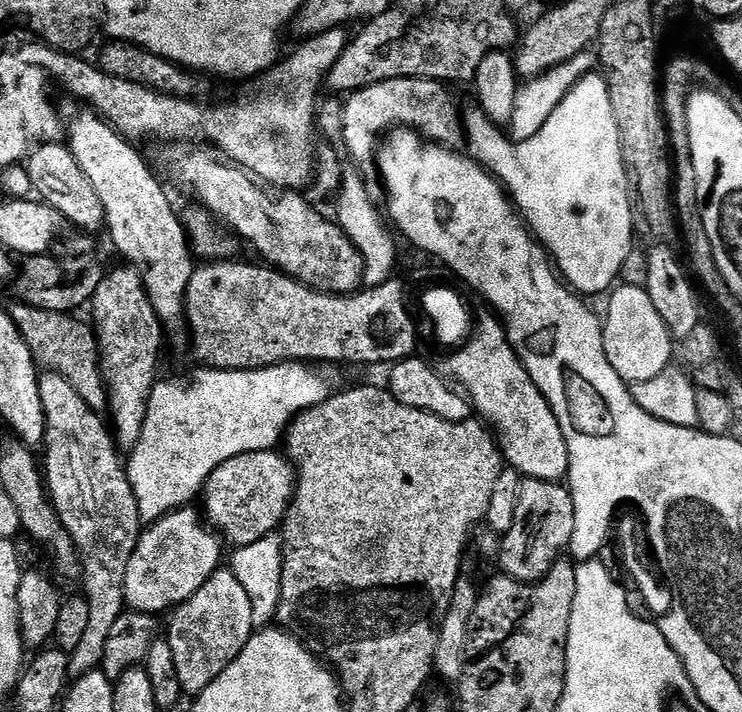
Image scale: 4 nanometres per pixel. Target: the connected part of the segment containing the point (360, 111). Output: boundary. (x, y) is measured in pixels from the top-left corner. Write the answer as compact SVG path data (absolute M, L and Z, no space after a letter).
M403 76L360 88L343 101L342 142L348 146L348 152L356 163L353 164L355 171L367 181L368 192L373 198L379 197L382 192L381 181L377 179L378 149L382 138L387 137L389 132L401 126L411 128L440 146L456 146L459 140L461 143L465 139L462 104L456 101L455 94L448 88L451 87L447 83L438 80Z

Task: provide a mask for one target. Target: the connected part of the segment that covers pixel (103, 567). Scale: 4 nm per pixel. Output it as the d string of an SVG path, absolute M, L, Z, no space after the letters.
M44 372L40 376L40 393L42 394L42 410L46 414L46 434L42 445L42 471L46 477L48 485L48 495L52 498L52 506L56 513L62 518L62 522L66 526L66 530L70 534L70 538L74 538L76 548L80 551L80 562L82 565L82 595L88 601L90 606L90 623L86 626L86 634L82 634L82 642L78 642L78 646L74 646L74 650L70 654L70 672L73 677L84 676L87 672L94 672L99 669L102 662L102 654L106 654L106 638L113 628L114 622L118 622L118 618L126 611L124 602L124 587L126 586L126 566L130 566L130 558L136 549L136 543L140 541L140 533L142 531L142 521L140 511L138 510L138 502L134 498L134 490L128 481L125 461L120 460L121 453L118 451L118 445L114 439L113 433L110 431L109 425L100 421L101 415L93 411L90 406L86 406L86 402L82 402L78 392L74 390L74 386L70 386L70 382L66 382L64 378L53 372Z

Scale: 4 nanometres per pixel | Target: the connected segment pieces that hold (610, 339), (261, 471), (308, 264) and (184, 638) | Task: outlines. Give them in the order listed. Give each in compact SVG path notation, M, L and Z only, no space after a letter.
M622 284L611 293L613 296L608 304L608 317L605 315L602 320L604 349L610 358L610 366L614 366L618 375L633 385L662 374L662 370L673 363L674 339L654 308L647 287Z
M279 451L238 454L218 466L202 484L203 515L207 523L229 545L237 544L247 550L264 536L271 536L284 523L284 515L296 493L297 475L292 461Z
M172 142L161 148L164 149L160 152L160 164L168 171L169 178L184 188L192 188L193 194L200 199L197 201L203 207L227 225L241 241L249 240L256 247L257 254L261 256L259 259L265 265L275 268L277 272L284 272L316 292L331 292L334 296L347 296L361 291L364 284L364 263L358 246L350 242L350 238L341 230L339 224L331 219L324 220L322 213L315 212L308 205L304 194L266 184L260 177L247 172L239 164L232 163L217 149L200 142Z
M230 570L215 572L186 603L171 613L172 625L166 639L170 650L174 650L174 666L185 693L199 694L222 674L238 658L238 654L252 637L252 607L242 582Z

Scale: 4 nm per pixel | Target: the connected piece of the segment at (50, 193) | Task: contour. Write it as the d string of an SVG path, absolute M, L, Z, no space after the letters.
M64 142L42 144L32 149L26 160L30 174L32 191L43 203L58 210L69 225L77 224L90 232L96 232L105 227L102 202L98 198L98 190L94 190L94 182L82 174L82 166L74 158L72 149Z

